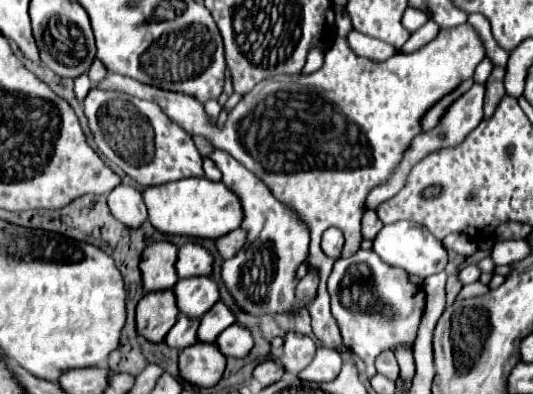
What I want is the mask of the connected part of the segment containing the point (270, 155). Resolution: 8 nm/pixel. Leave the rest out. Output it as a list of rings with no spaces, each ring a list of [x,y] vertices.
[[[465,23],[461,27],[439,31],[439,35],[421,47],[415,53],[397,51],[391,59],[375,63],[373,59],[363,59],[347,47],[345,37],[337,37],[335,43],[327,49],[325,63],[319,71],[311,75],[279,75],[265,79],[263,83],[257,83],[251,93],[247,93],[227,115],[227,121],[223,127],[217,125],[217,121],[211,121],[211,117],[205,113],[203,105],[197,103],[191,95],[183,95],[179,91],[165,91],[159,87],[151,87],[145,83],[139,83],[131,77],[123,77],[119,73],[111,73],[107,79],[103,79],[97,87],[101,89],[115,89],[123,91],[127,95],[135,95],[139,99],[157,101],[159,107],[175,121],[179,127],[183,127],[189,135],[201,135],[205,137],[213,147],[227,151],[231,157],[235,157],[239,163],[243,163],[249,171],[259,175],[263,183],[271,189],[271,193],[291,207],[299,219],[309,229],[309,255],[303,261],[305,269],[313,269],[319,275],[319,287],[315,299],[307,305],[307,311],[311,315],[311,327],[317,339],[327,349],[341,347],[341,333],[339,327],[331,315],[329,309],[329,293],[327,293],[327,277],[333,269],[335,259],[327,257],[321,249],[321,235],[329,227],[339,227],[345,235],[345,245],[341,251],[341,257],[351,257],[359,251],[363,235],[361,235],[361,217],[365,213],[365,199],[375,185],[383,185],[391,179],[395,173],[395,167],[399,167],[403,153],[411,145],[413,137],[421,133],[421,119],[423,115],[447,93],[455,91],[465,79],[469,79],[477,67],[479,61],[483,61],[485,49],[475,35],[475,31]]]

